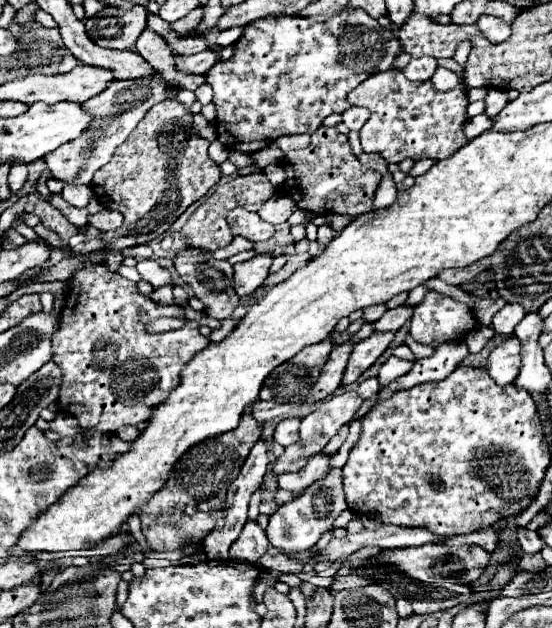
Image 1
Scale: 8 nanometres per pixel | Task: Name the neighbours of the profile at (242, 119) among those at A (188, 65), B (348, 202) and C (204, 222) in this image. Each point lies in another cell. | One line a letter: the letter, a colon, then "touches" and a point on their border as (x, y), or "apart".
A: touches (211, 67)
B: touches (316, 128)
C: apart

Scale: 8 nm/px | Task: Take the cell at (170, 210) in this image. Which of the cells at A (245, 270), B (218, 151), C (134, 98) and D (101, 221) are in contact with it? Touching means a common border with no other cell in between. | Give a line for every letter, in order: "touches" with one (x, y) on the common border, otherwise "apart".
A: apart
B: touches (210, 156)
C: touches (129, 134)
D: touches (118, 212)

